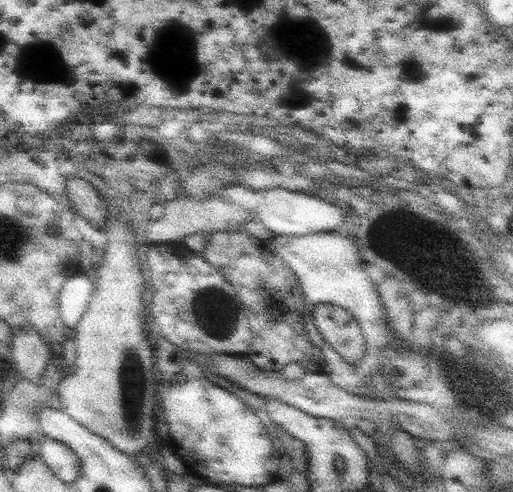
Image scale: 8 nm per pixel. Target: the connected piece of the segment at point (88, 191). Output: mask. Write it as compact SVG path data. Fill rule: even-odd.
M68 178L64 188L70 200L72 212L78 218L82 216L96 230L104 228L106 218L108 218L108 202L100 196L100 192L92 184L80 178Z

